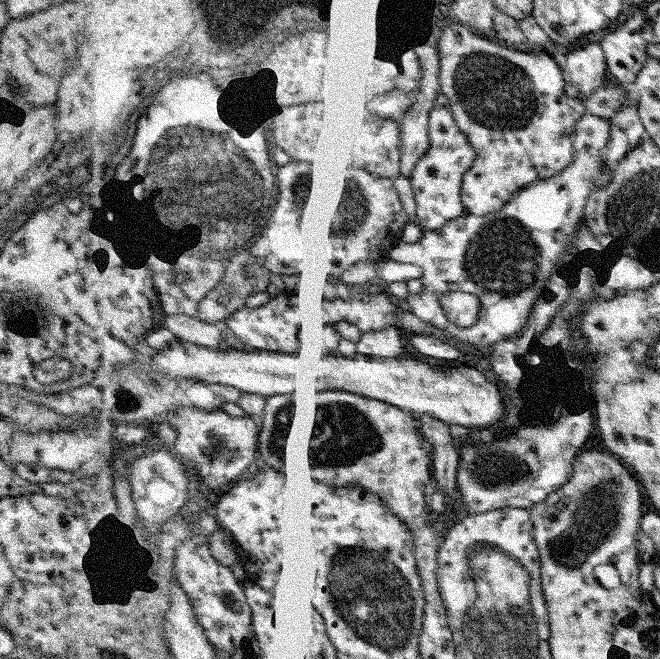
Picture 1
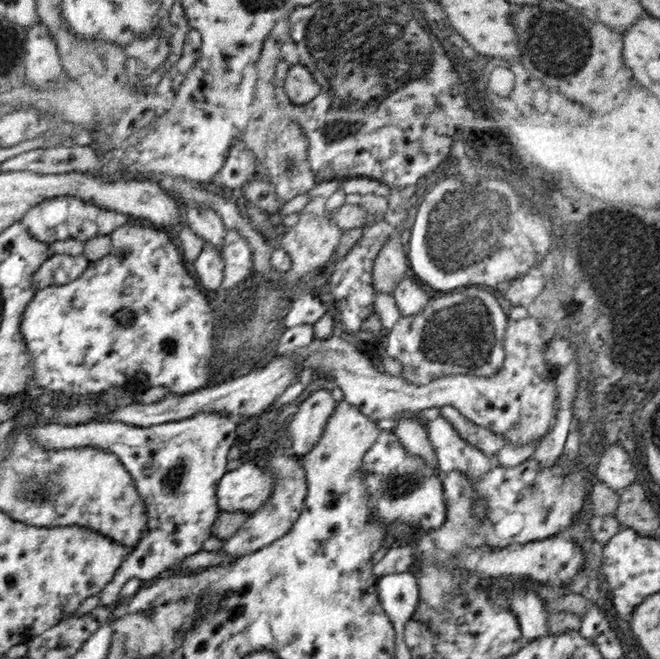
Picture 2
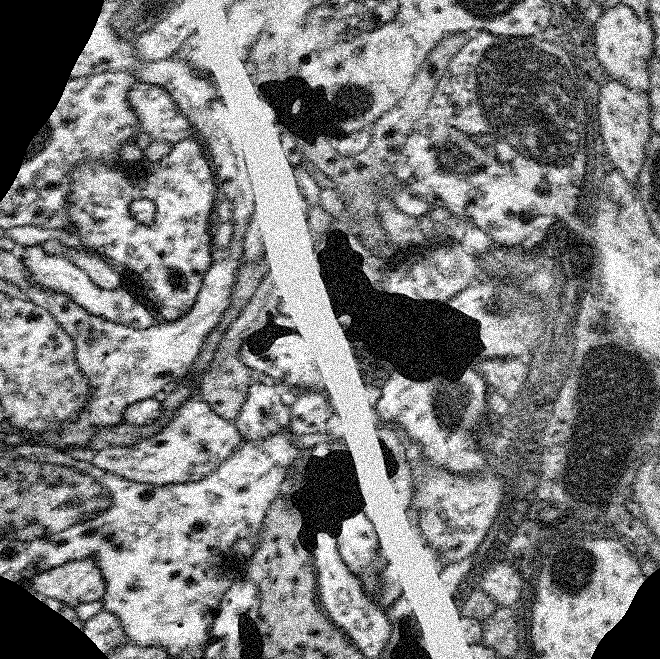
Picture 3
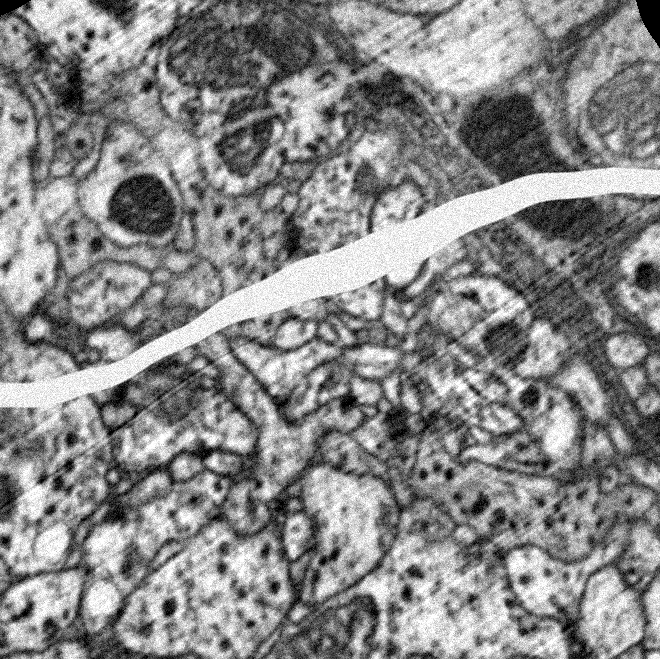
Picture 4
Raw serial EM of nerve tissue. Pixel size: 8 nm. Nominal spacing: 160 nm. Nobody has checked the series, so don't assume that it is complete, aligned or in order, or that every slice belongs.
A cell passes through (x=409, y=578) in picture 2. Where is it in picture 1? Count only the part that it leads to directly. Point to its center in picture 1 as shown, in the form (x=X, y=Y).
(x=620, y=271)

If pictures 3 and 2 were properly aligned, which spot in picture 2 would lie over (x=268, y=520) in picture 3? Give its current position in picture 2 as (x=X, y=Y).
(x=383, y=519)

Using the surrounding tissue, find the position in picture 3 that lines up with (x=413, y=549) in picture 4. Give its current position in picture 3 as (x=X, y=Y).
(x=191, y=509)

